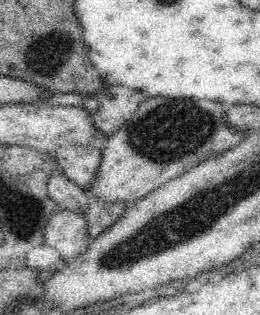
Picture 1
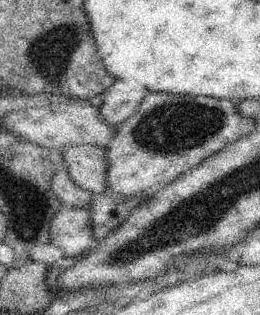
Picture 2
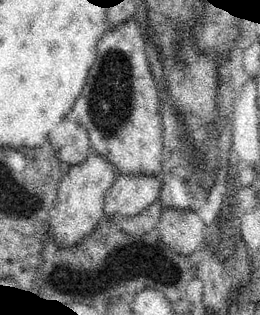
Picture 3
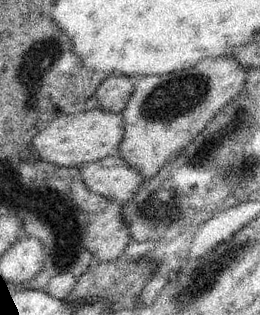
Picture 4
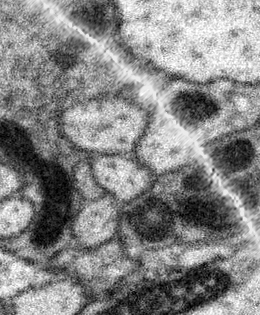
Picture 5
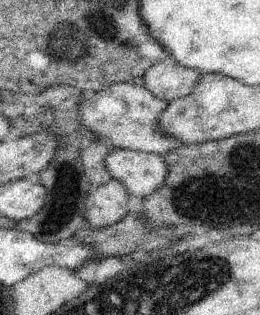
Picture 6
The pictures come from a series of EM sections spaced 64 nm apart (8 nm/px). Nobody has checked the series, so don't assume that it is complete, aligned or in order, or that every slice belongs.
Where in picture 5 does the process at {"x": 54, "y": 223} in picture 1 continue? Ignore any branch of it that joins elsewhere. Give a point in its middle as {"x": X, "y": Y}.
{"x": 96, "y": 225}

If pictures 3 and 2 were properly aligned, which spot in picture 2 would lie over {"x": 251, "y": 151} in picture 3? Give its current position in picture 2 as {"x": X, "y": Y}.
{"x": 172, "y": 271}

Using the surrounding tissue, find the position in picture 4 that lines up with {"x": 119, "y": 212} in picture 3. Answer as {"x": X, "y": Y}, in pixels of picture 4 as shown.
{"x": 80, "y": 181}

